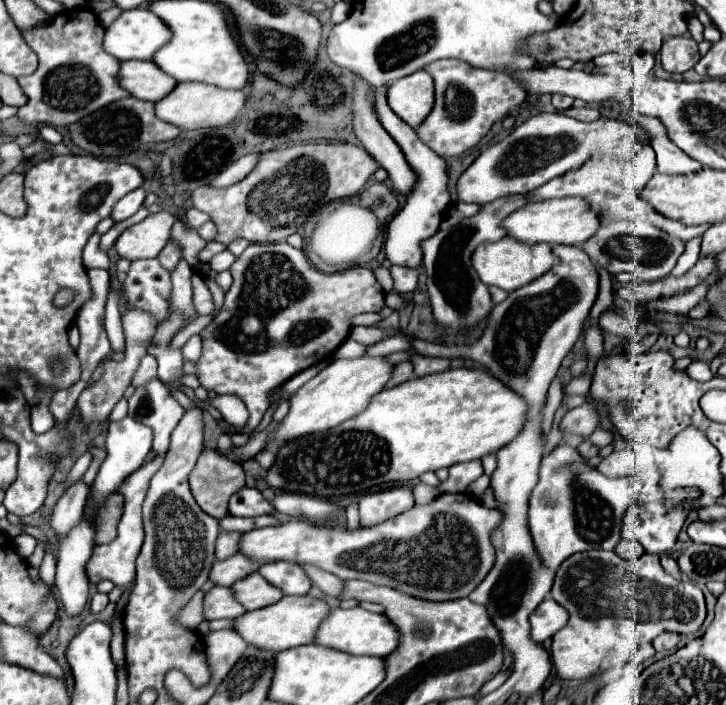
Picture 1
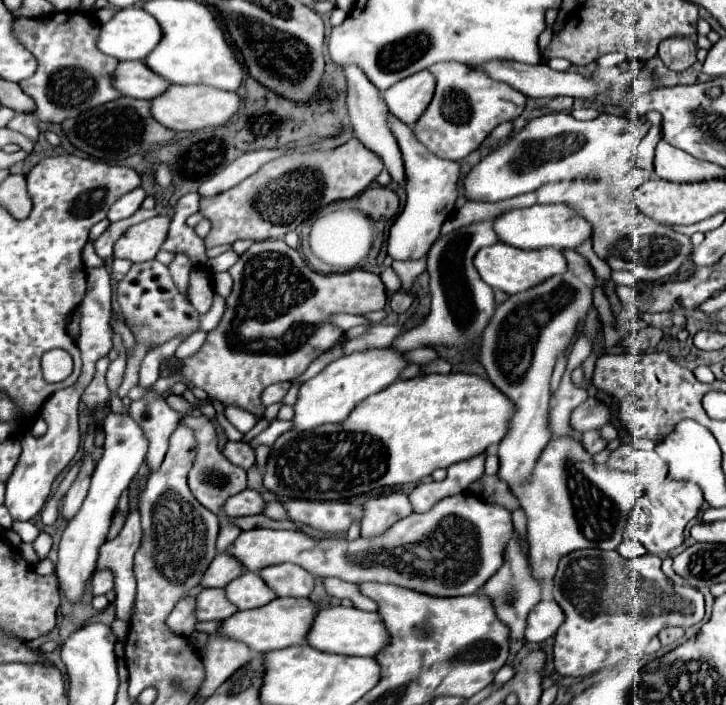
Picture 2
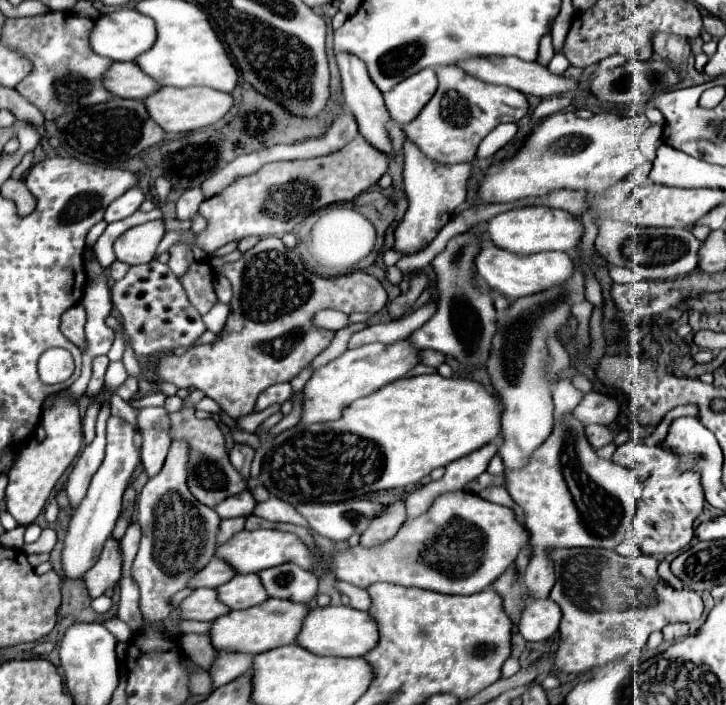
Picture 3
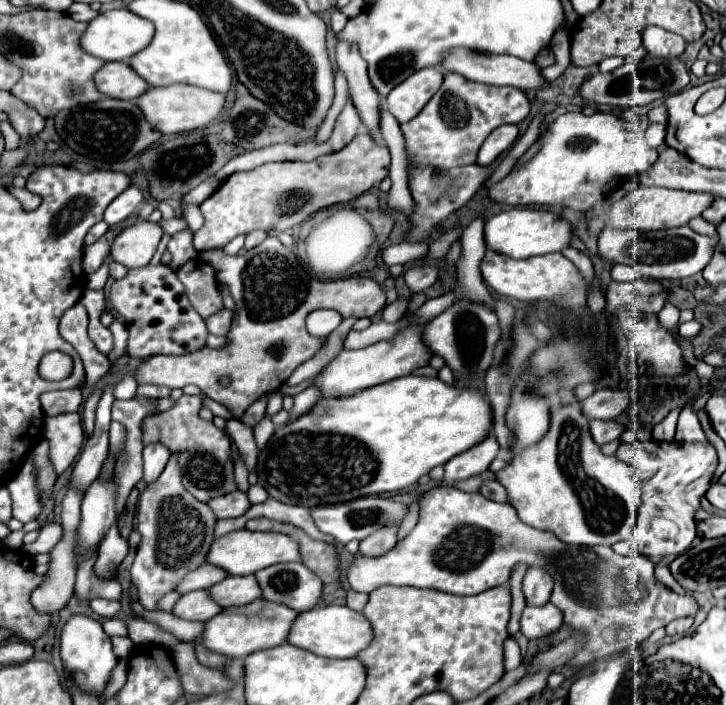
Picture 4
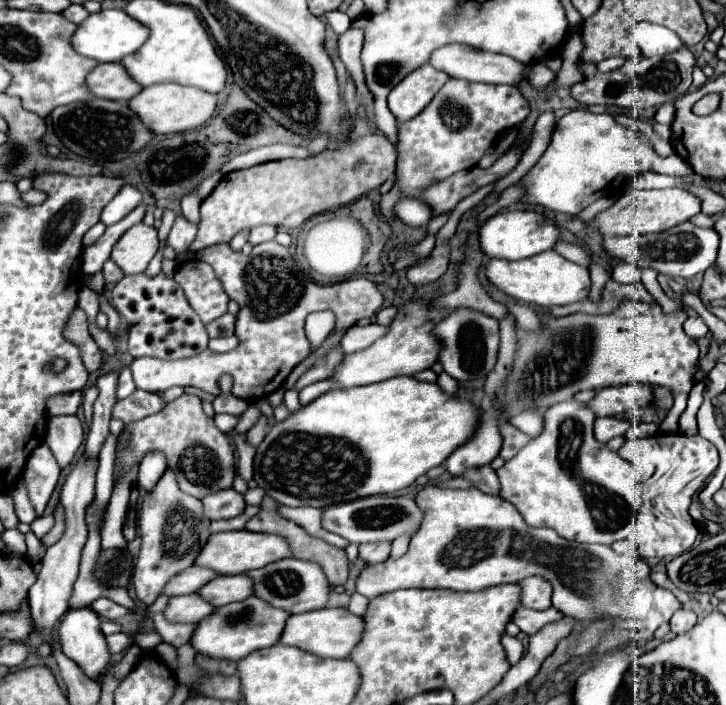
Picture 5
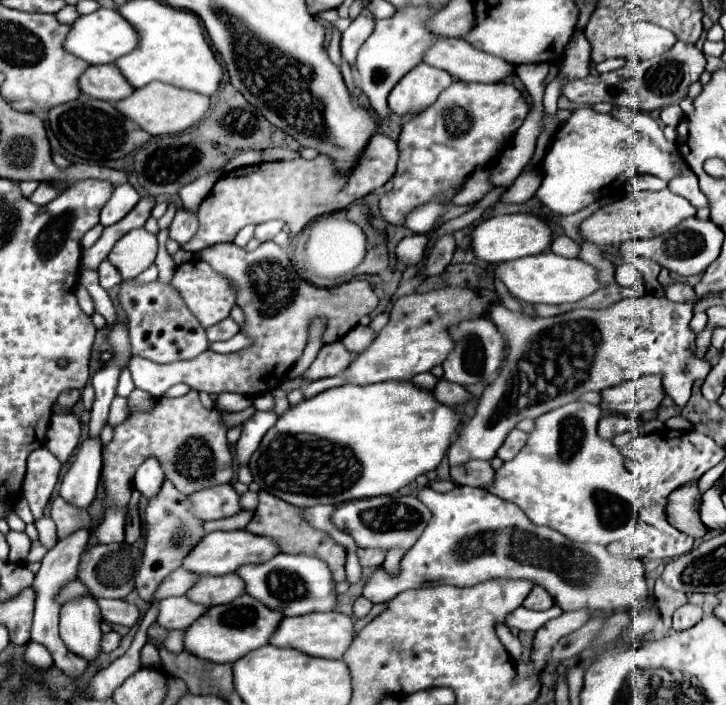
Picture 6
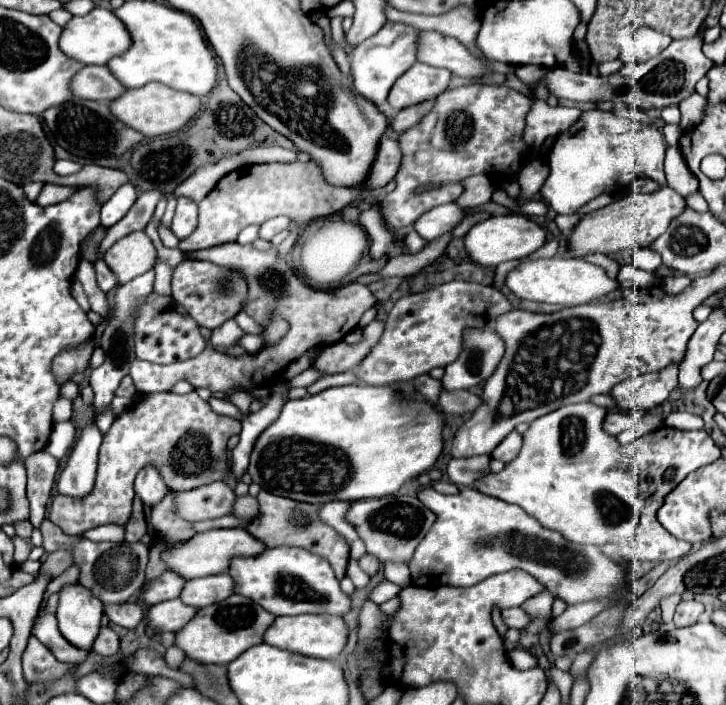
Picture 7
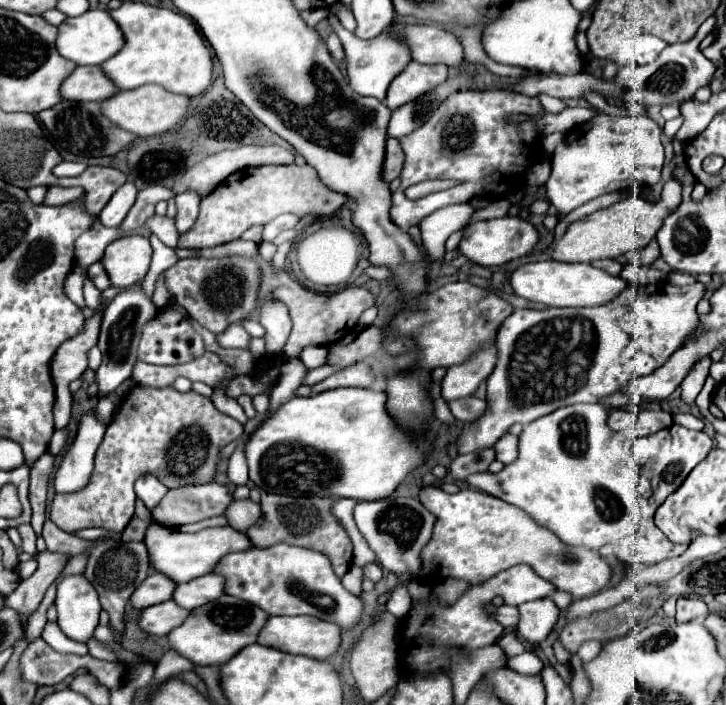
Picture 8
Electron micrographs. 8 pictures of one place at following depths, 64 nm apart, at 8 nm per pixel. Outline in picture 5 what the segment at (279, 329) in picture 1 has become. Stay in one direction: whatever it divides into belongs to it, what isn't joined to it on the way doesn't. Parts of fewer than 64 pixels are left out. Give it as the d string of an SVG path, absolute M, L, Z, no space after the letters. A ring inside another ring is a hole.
M276 240L254 246L250 256L244 256L242 252L232 252L228 244L216 244L204 248L198 258L214 268L228 296L240 306L234 332L240 344L224 354L206 348L192 358L180 360L136 358L130 370L140 390L160 392L172 386L196 386L212 396L220 396L218 378L222 374L230 374L234 378L232 394L240 400L254 402L280 388L266 384L284 382L286 376L304 358L310 356L312 346L304 334L304 320L310 312L332 310L336 314L336 328L350 328L360 318L372 318L384 302L378 286L368 278L350 278L336 284L316 284L304 278L302 272L292 270L294 258L290 256L288 248L280 246Z

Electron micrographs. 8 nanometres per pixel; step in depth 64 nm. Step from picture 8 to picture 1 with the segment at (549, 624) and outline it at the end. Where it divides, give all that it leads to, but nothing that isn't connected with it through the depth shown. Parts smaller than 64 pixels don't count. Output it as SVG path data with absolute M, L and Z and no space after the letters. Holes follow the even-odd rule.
M560 444L548 456L544 456L540 466L540 480L530 496L530 510L528 510L528 526L536 550L542 558L542 564L556 570L568 556L584 550L614 550L614 546L622 538L622 522L624 512L628 506L638 498L640 482L634 478L608 478L598 470L590 468L586 460L568 444Z

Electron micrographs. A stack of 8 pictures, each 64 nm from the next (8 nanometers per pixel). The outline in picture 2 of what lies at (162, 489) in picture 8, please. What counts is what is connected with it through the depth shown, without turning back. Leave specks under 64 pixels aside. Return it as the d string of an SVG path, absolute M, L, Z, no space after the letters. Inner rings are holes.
M148 388L142 398L132 400L128 412L144 428L146 438L150 440L146 462L150 472L156 472L168 450L168 438L186 412L178 412L170 408L166 398L154 392L152 388Z

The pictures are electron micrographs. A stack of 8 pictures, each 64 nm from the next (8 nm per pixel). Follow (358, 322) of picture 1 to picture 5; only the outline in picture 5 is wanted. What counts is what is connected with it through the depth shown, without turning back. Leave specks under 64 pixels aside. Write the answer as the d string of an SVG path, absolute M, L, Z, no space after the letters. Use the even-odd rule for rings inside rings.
M324 310L324 312L314 312L306 318L306 336L312 342L314 350L324 342L324 338L334 330L334 314Z

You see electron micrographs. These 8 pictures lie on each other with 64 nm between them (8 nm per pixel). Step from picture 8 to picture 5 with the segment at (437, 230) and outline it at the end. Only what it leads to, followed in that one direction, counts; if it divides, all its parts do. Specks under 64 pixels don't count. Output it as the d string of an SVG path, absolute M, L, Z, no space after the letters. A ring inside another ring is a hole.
M404 196L404 200L400 200L400 204L396 204L396 216L408 226L422 228L430 222L432 210L422 200L412 200L410 196Z

